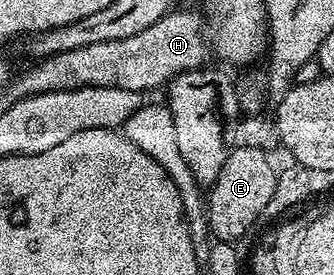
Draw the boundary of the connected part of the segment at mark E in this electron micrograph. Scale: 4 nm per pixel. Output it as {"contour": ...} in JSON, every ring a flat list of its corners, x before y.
{"contour":[[261,148,228,150,225,165,221,165,221,173,217,173,217,181,210,184,205,199,211,234,216,240,239,241,255,222,262,220,265,205,269,205,269,197,273,197,277,174,277,167,267,159,270,159,268,152]]}

